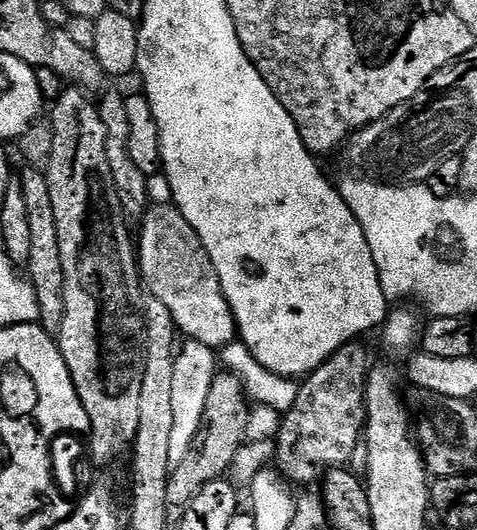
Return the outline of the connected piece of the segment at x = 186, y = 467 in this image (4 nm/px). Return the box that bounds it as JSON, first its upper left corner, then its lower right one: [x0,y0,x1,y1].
[168,371,251,510]

